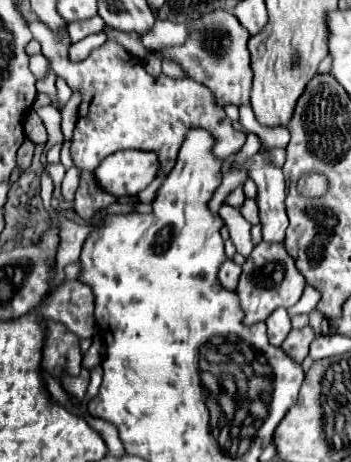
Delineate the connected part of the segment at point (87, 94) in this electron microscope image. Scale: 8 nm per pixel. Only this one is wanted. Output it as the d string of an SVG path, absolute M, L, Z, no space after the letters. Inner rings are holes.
M40 19L28 21L28 27L34 39L40 41L42 53L50 59L56 77L62 77L70 89L82 93L70 151L76 167L98 167L108 155L123 149L146 149L158 153L158 159L162 159L162 173L168 173L170 167L174 167L178 147L190 127L206 127L216 139L214 154L223 160L237 153L246 143L246 133L232 125L224 107L216 103L214 93L208 87L192 79L170 79L166 75L152 79L138 57L110 39L96 47L84 61L72 63L68 59L68 33L54 33ZM164 133L170 135L170 143L168 137L166 143L162 143Z

